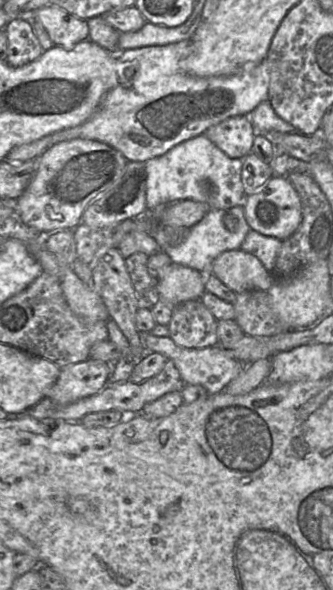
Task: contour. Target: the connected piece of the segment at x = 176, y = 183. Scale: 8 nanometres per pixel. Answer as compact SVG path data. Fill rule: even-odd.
M205 134L185 140L165 154L145 161L147 172L146 205L148 212L156 207L165 207L171 203L191 199L206 203L210 209L230 209L243 205L246 197L241 180L242 158L231 158L219 149Z

